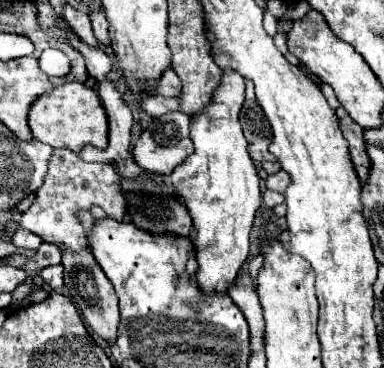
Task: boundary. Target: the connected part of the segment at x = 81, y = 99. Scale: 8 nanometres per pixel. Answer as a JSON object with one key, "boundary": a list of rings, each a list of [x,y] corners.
{"boundary":[[[76,81],[64,83],[48,95],[42,95],[30,109],[28,125],[38,141],[48,143],[54,149],[72,149],[78,153],[84,145],[92,145],[96,149],[104,149],[104,145],[108,145],[108,115],[102,101],[94,89]]]}

